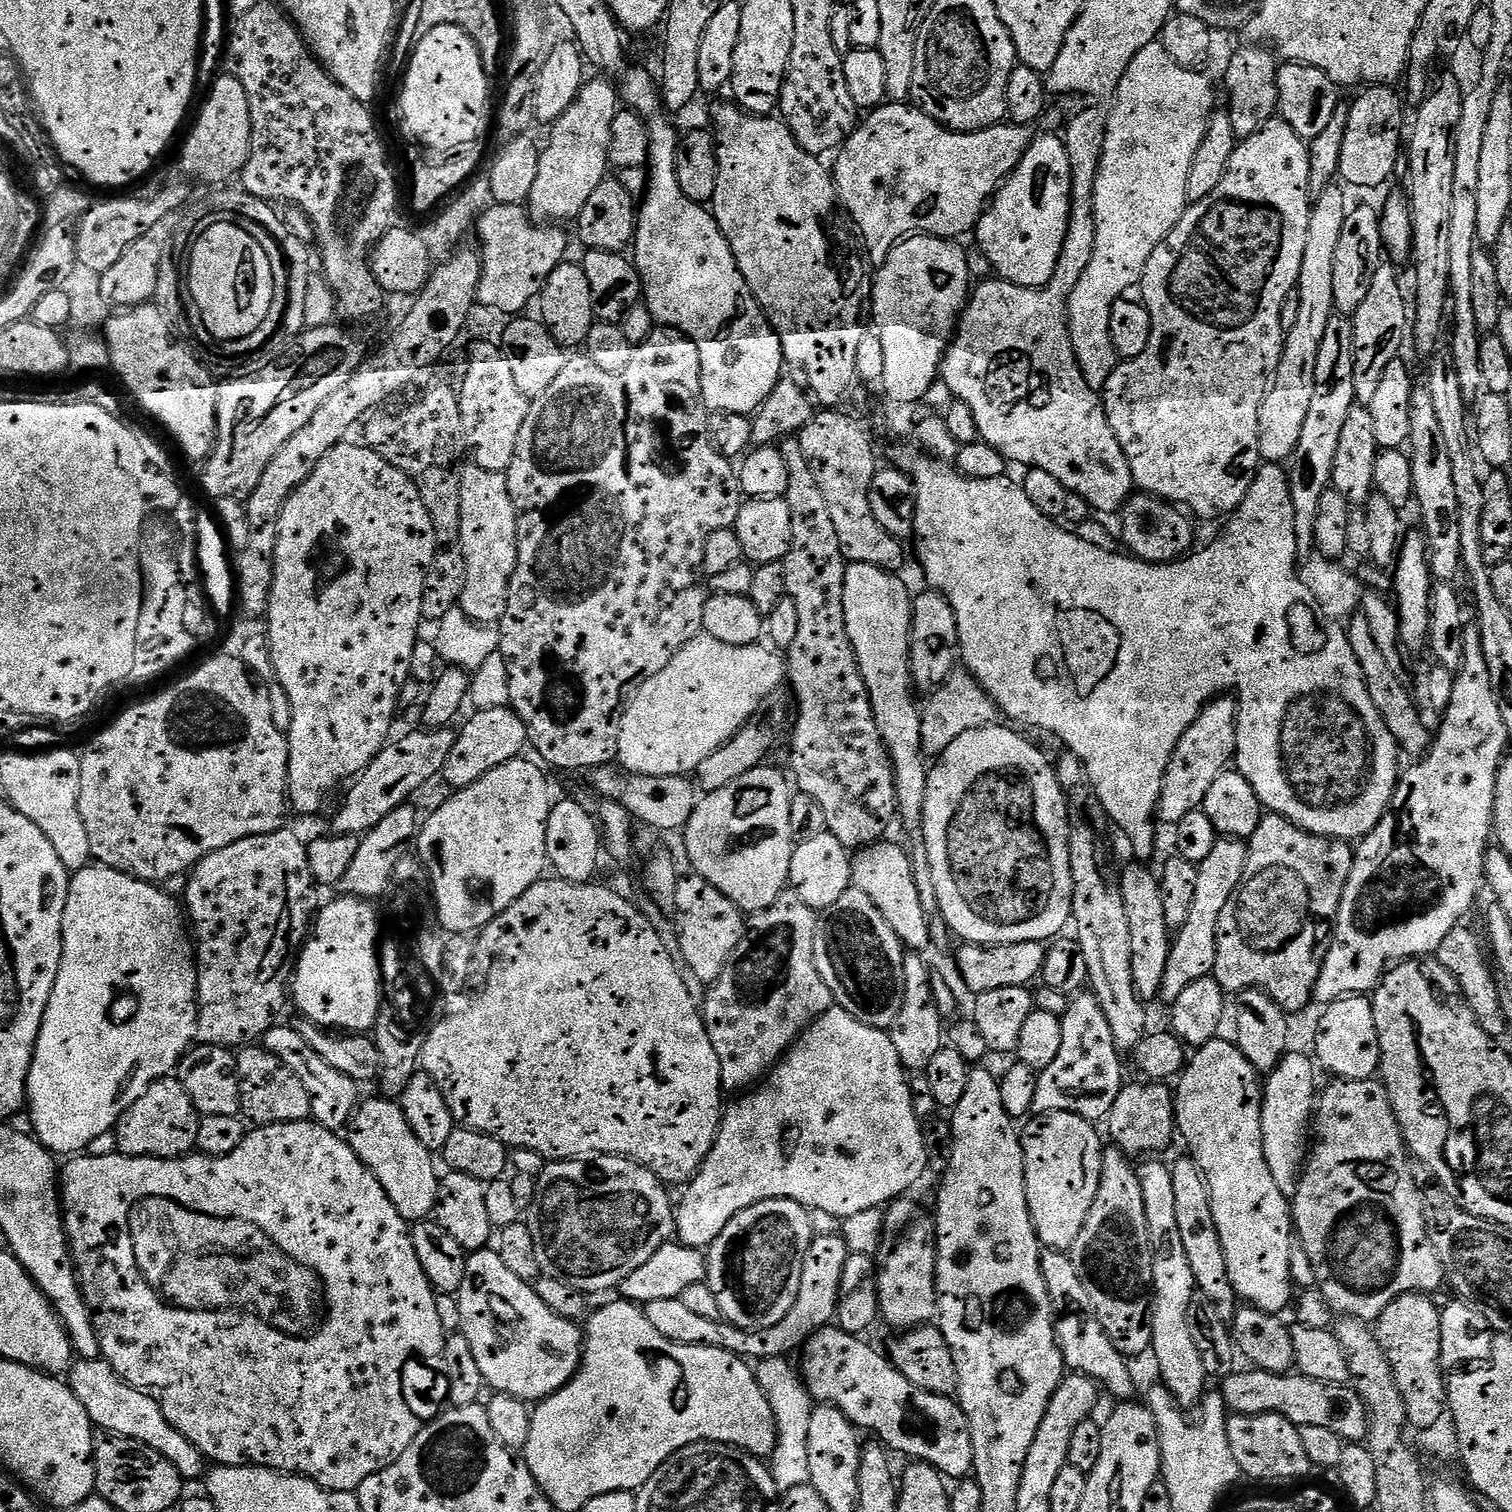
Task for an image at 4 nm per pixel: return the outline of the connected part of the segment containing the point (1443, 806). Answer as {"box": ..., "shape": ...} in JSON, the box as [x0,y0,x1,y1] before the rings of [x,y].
{"box":[1314,635,1510,1006],"shape":[[[1469,635],[1464,664],[1460,671],[1455,673],[1454,694],[1451,706],[1442,714],[1444,720],[1434,732],[1432,747],[1423,757],[1421,764],[1416,764],[1413,768],[1405,767],[1397,783],[1396,792],[1392,795],[1392,807],[1385,816],[1374,826],[1374,830],[1369,836],[1364,837],[1355,845],[1352,857],[1352,869],[1350,878],[1346,882],[1346,890],[1342,894],[1342,902],[1338,910],[1336,919],[1336,933],[1332,936],[1332,945],[1324,959],[1322,970],[1318,974],[1318,982],[1314,993],[1315,1003],[1320,1006],[1327,1006],[1344,996],[1358,996],[1368,994],[1375,989],[1376,985],[1384,979],[1384,973],[1390,966],[1395,966],[1405,960],[1413,958],[1428,958],[1442,946],[1446,934],[1450,930],[1461,927],[1464,915],[1476,904],[1476,899],[1480,896],[1480,891],[1485,891],[1486,879],[1484,877],[1484,859],[1490,847],[1490,841],[1494,836],[1494,821],[1496,818],[1496,779],[1500,765],[1506,759],[1510,738],[1506,734],[1506,725],[1502,723],[1502,710],[1500,709],[1500,699],[1496,696],[1496,687],[1490,674],[1490,666],[1486,666],[1484,651],[1480,648],[1479,635]]]}

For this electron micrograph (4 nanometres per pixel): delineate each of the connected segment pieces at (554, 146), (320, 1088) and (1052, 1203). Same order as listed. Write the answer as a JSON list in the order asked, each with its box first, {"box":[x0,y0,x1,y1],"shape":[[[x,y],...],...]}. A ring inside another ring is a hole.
[{"box":[526,79,618,221],"shape":[[[589,79],[584,85],[584,89],[578,94],[578,98],[570,106],[570,110],[551,125],[552,137],[549,138],[548,145],[543,145],[540,153],[540,173],[534,182],[534,190],[530,190],[526,201],[531,215],[537,221],[575,221],[579,217],[580,211],[586,206],[586,202],[590,202],[590,194],[594,194],[594,190],[598,190],[598,186],[602,186],[602,182],[609,179],[611,126],[614,125],[618,111],[618,92],[613,85],[611,88],[607,84],[607,82],[609,83],[607,79],[604,80]]]},{"box":[270,1027,362,1133],"shape":[[[273,1027],[270,1033],[271,1051],[282,1058],[282,1062],[286,1062],[286,1066],[290,1066],[294,1074],[298,1074],[298,1078],[302,1078],[302,1086],[306,1086],[306,1094],[310,1094],[311,1119],[334,1133],[347,1129],[362,1103],[361,1085],[350,1078],[350,1074],[342,1074],[342,1070],[336,1070],[334,1066],[330,1066],[330,1062],[323,1060],[306,1042],[303,1031],[296,1029],[295,1032],[292,1028],[280,1027]]]},{"box":[1020,1112,1106,1250],"shape":[[[1050,1112],[1032,1119],[1020,1132],[1028,1209],[1041,1245],[1048,1250],[1068,1250],[1082,1234],[1090,1206],[1094,1206],[1106,1144],[1100,1141],[1099,1127],[1093,1121],[1073,1112]]]}]

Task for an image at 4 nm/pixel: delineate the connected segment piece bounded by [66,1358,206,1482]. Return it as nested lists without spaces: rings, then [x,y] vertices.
[[[77,1359],[67,1373],[66,1380],[97,1429],[105,1428],[103,1430],[105,1433],[140,1440],[146,1446],[158,1450],[162,1458],[174,1462],[180,1477],[186,1482],[192,1482],[199,1476],[201,1479],[205,1475],[206,1457],[186,1437],[178,1434],[178,1430],[174,1430],[170,1422],[166,1422],[166,1414],[162,1414],[158,1402],[152,1396],[143,1392],[141,1388],[135,1388],[126,1383],[108,1365],[107,1360]]]

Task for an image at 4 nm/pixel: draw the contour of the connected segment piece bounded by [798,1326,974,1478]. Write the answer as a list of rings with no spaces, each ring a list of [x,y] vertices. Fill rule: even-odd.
[[[839,1326],[819,1328],[808,1339],[802,1349],[804,1361],[799,1361],[798,1367],[804,1378],[804,1385],[812,1395],[813,1401],[820,1404],[831,1404],[842,1410],[857,1429],[869,1428],[877,1432],[879,1443],[893,1453],[901,1452],[904,1456],[912,1456],[917,1461],[931,1464],[945,1478],[964,1478],[972,1472],[974,1466],[974,1438],[970,1434],[970,1422],[962,1411],[959,1403],[953,1397],[934,1394],[914,1386],[906,1374],[902,1374],[887,1355],[875,1352],[866,1339],[859,1335],[844,1332]]]

